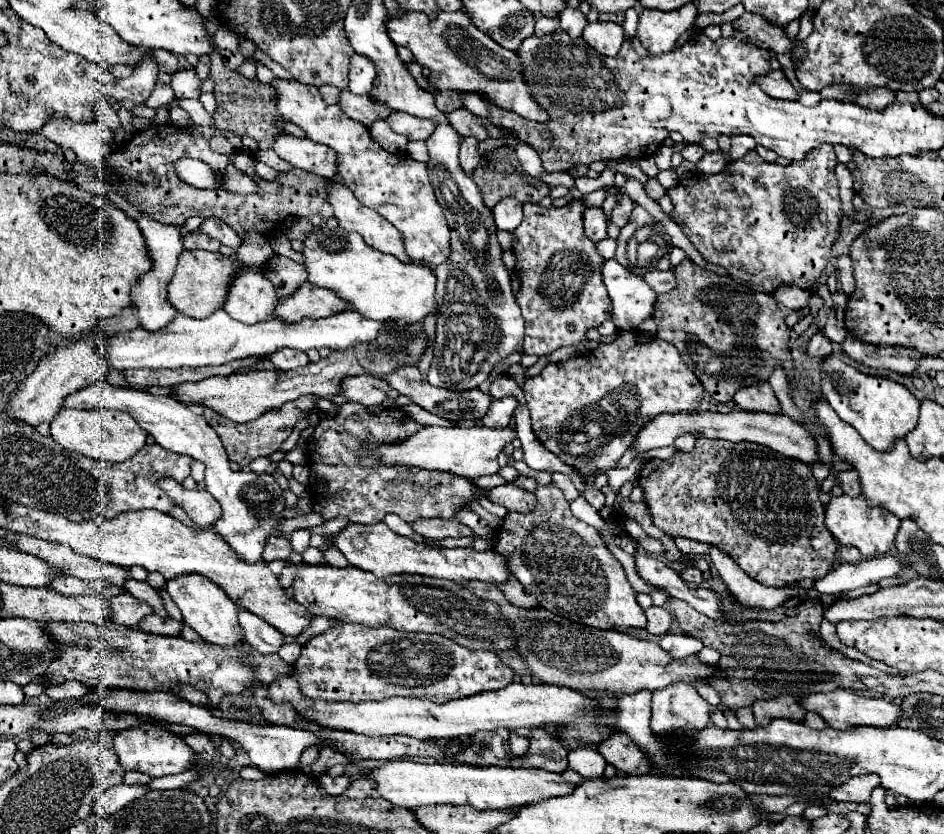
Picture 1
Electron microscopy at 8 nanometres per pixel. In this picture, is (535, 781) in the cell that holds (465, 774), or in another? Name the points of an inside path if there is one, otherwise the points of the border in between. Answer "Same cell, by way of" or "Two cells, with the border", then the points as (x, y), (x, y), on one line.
Same cell, by way of (500, 776)

